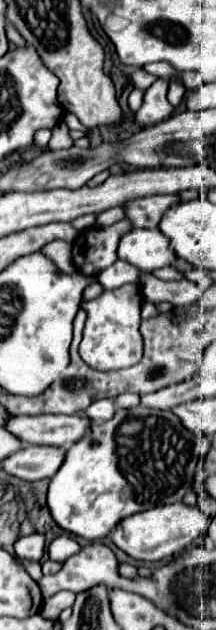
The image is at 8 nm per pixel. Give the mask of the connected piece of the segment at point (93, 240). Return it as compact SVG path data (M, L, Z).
M123 219L109 227L89 227L73 241L73 265L83 275L99 275L113 265L117 257L119 239L133 229L131 221Z

